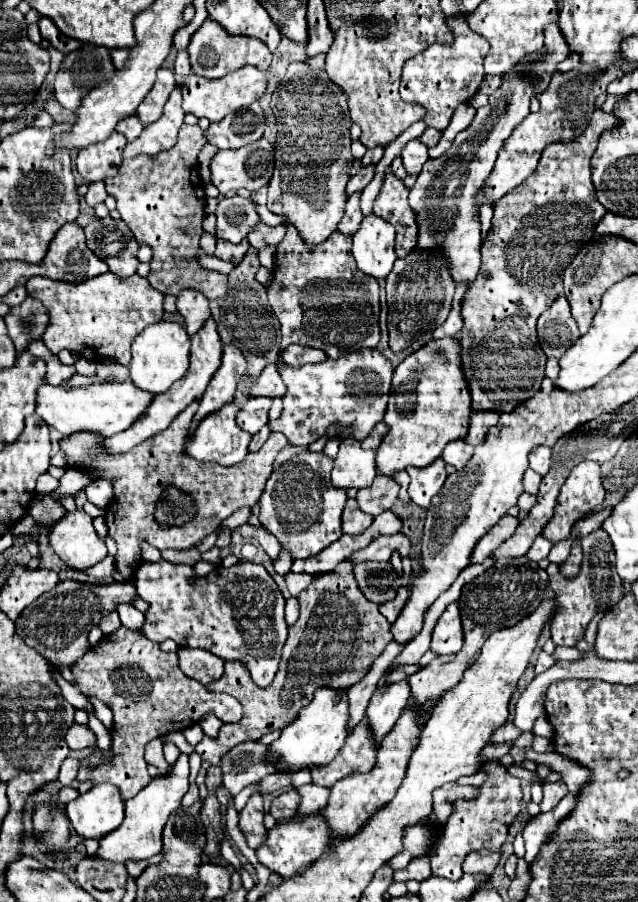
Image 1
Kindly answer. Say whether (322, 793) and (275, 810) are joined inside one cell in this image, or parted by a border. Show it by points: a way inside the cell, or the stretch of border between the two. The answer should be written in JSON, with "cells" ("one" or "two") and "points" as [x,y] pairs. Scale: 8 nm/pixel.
{"cells":"two","points":[[297,815],[297,811],[300,807],[301,800],[301,796],[298,792],[298,789]]}

